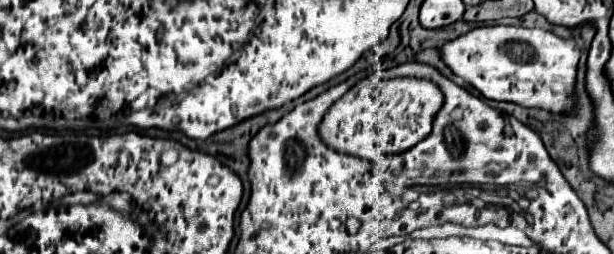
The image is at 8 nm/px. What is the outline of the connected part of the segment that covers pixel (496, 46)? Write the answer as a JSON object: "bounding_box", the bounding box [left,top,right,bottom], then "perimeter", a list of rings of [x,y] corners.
{"bounding_box":[440,25,580,111],"perimeter":[[[484,25],[446,41],[440,49],[440,59],[454,75],[462,77],[468,85],[478,89],[486,99],[510,101],[528,107],[570,111],[572,91],[580,49],[572,39],[560,39],[550,31]]]}

